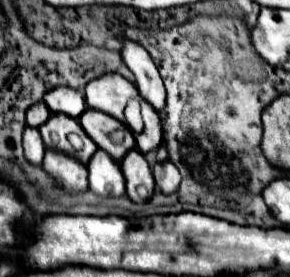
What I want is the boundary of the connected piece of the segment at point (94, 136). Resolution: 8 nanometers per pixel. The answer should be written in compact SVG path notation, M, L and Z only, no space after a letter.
M87 108L79 122L89 138L117 162L121 162L121 158L125 158L125 154L135 148L133 132L105 112Z

